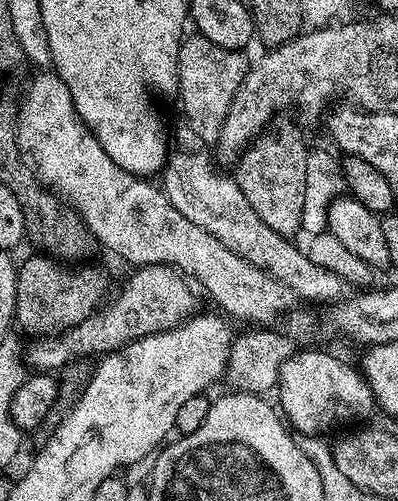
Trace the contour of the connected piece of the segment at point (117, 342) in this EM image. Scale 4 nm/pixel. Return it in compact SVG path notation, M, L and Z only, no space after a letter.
M151 264L131 272L134 273L127 278L126 285L119 290L118 297L111 304L103 303L93 316L72 326L67 332L35 339L31 343L34 345L25 349L25 363L39 373L50 374L75 360L93 357L93 352L114 352L117 348L131 344L133 340L172 328L195 315L197 308L194 307L198 300L189 288L190 284L173 268L164 264Z

